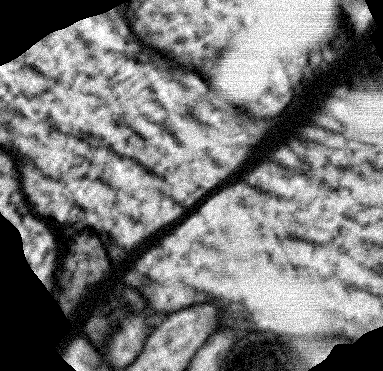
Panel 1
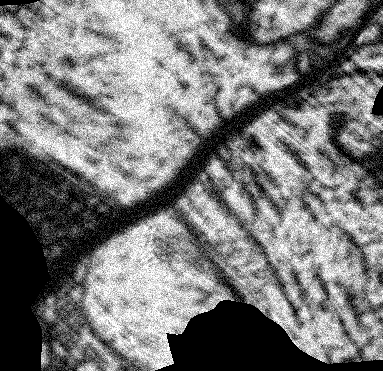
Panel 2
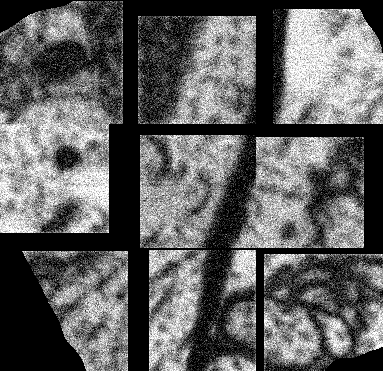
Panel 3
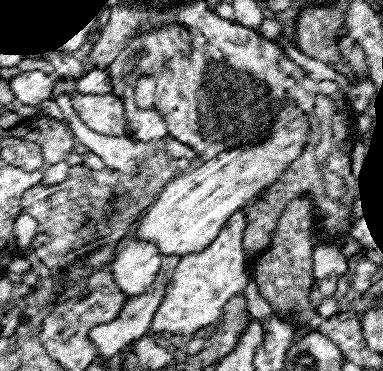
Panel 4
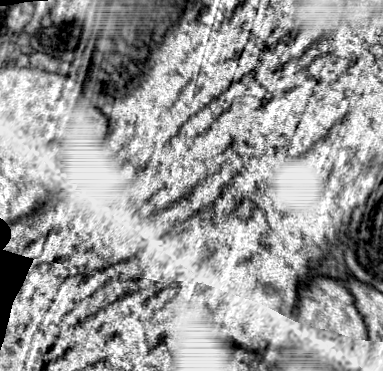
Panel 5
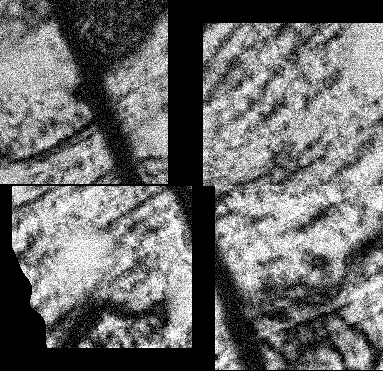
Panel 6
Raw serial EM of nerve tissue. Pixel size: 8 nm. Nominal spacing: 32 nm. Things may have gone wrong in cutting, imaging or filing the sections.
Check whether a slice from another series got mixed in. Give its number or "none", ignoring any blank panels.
4

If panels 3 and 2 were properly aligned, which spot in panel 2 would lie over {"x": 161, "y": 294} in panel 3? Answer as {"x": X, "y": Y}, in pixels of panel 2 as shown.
{"x": 294, "y": 251}

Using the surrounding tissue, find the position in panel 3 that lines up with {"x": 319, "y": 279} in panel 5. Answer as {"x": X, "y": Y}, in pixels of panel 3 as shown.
{"x": 334, "y": 201}

